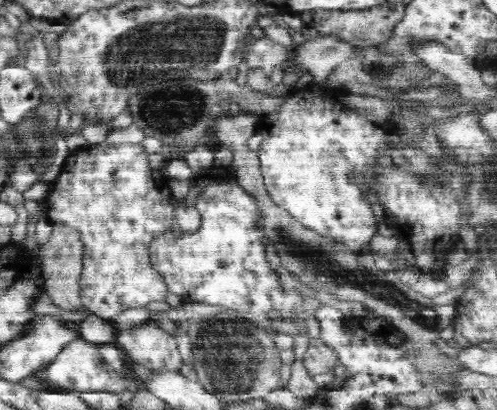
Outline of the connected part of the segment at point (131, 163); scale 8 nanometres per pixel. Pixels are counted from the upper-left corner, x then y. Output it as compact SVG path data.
M104 142L86 146L86 148L84 148L84 150L74 150L74 152L70 152L72 156L65 160L61 173L54 183L51 183L48 194L44 198L44 214L45 218L52 225L55 225L56 223L68 225L68 227L72 227L72 229L76 229L76 231L80 233L80 241L82 241L83 246L83 269L79 283L83 308L91 310L95 317L111 321L118 317L119 314L122 314L124 310L128 310L128 308L144 307L146 304L154 302L154 300L165 300L169 288L165 283L164 277L155 268L152 268L148 246L150 246L150 243L154 238L171 228L172 223L174 222L175 199L169 188L170 180L164 176L162 177L161 172L154 171L150 167L150 164L148 163L148 153L144 151L142 143L121 143L114 145Z

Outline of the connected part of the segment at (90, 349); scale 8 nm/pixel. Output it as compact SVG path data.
M76 338L57 354L56 360L52 360L52 364L48 364L46 368L35 374L38 380L43 381L46 388L56 388L64 391L108 391L108 393L120 394L124 390L128 390L133 394L137 392L138 387L134 381L126 380L120 377L107 363L102 359L102 355L98 351L99 345L90 344L87 340Z

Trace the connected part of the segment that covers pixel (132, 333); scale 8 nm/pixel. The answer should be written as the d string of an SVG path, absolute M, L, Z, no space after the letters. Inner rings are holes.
M154 324L122 330L116 334L112 344L121 350L124 357L151 371L179 371L182 366L177 340Z

